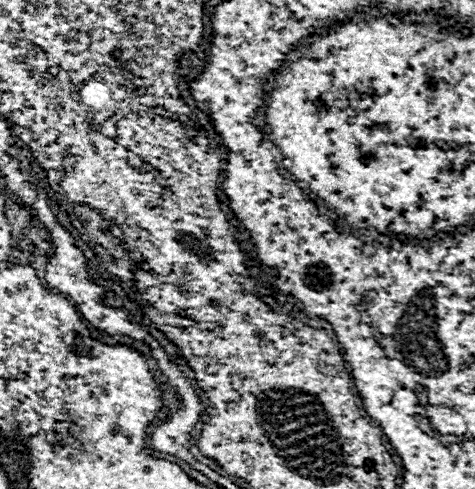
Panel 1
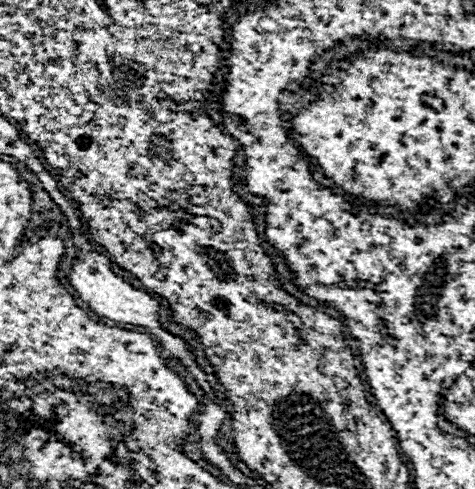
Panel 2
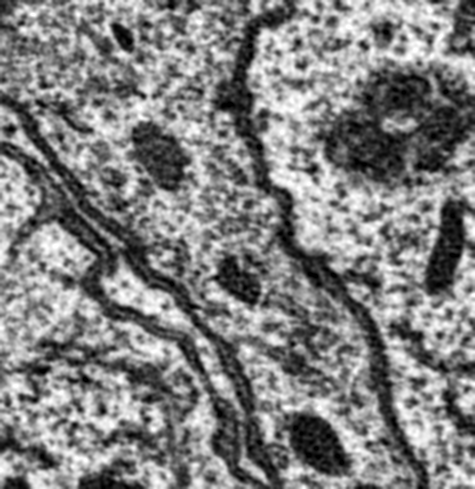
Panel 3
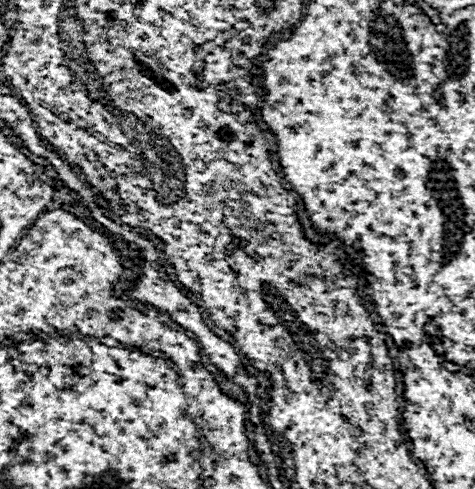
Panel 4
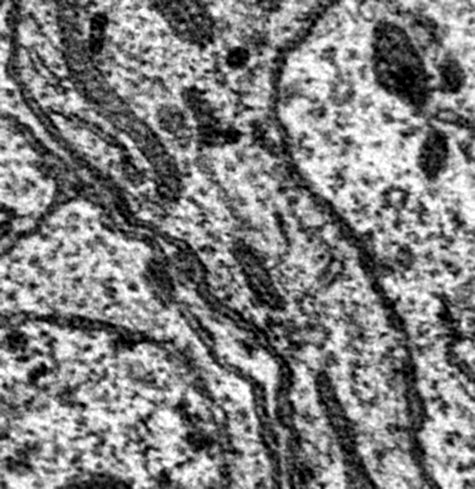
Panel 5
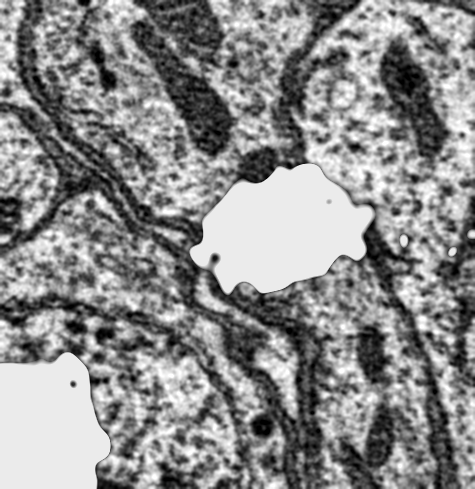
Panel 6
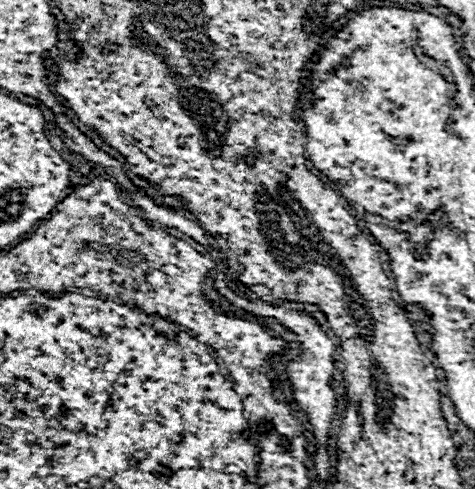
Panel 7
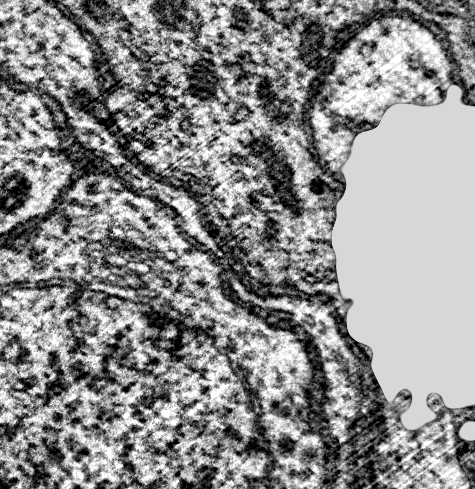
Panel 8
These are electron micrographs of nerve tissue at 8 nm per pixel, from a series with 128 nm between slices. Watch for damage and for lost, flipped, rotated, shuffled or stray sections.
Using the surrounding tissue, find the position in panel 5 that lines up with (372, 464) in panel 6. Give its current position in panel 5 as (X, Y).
(372, 464)

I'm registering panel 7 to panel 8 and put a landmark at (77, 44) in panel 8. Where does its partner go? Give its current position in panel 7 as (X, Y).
(77, 44)

